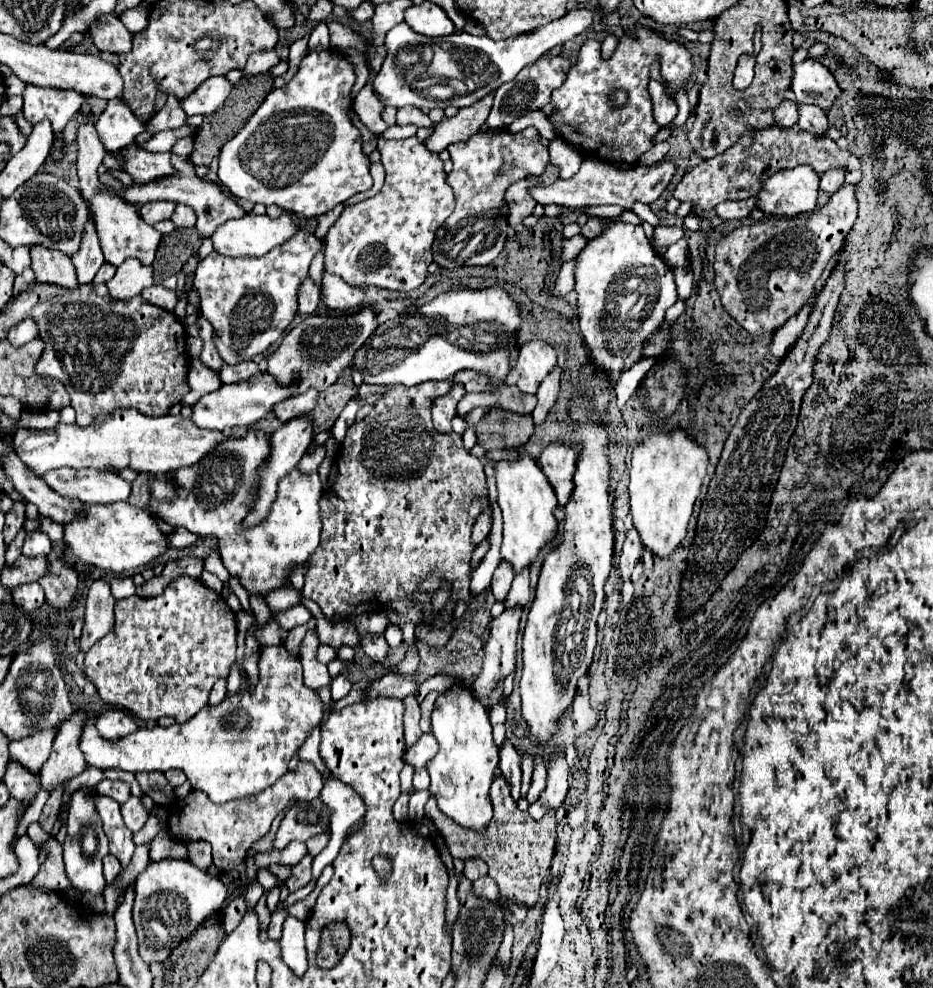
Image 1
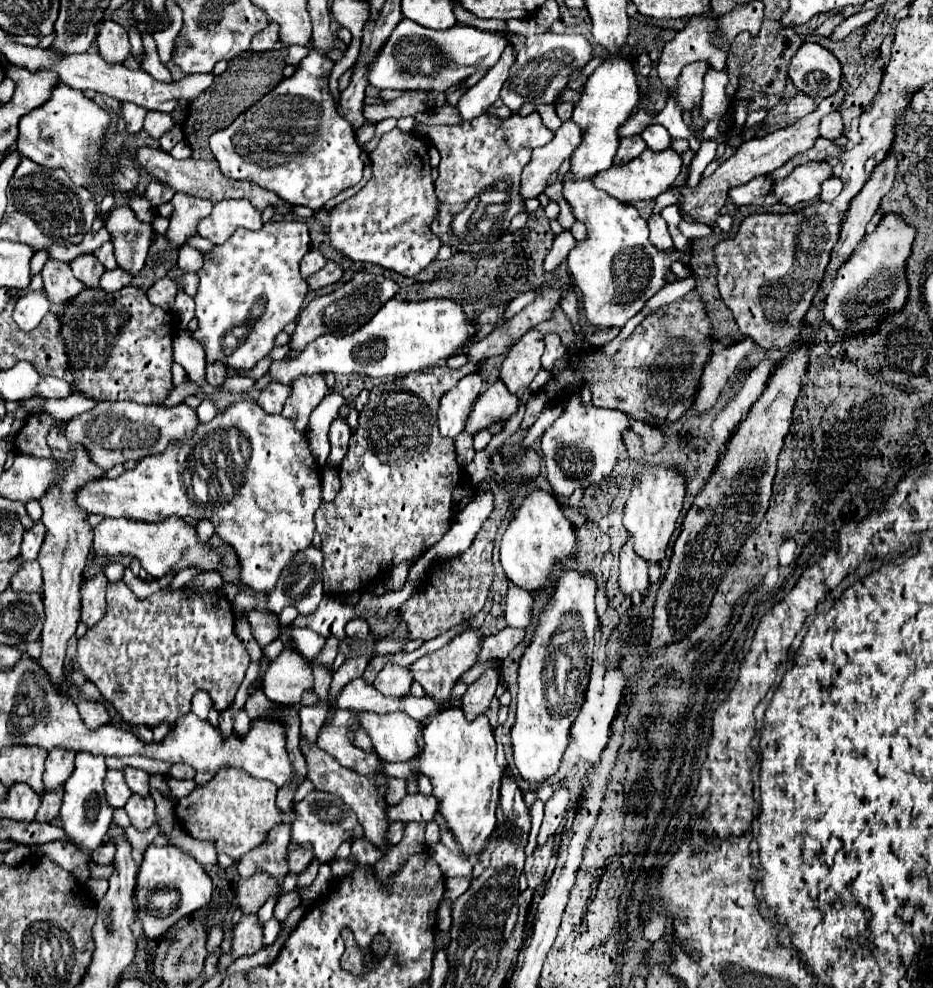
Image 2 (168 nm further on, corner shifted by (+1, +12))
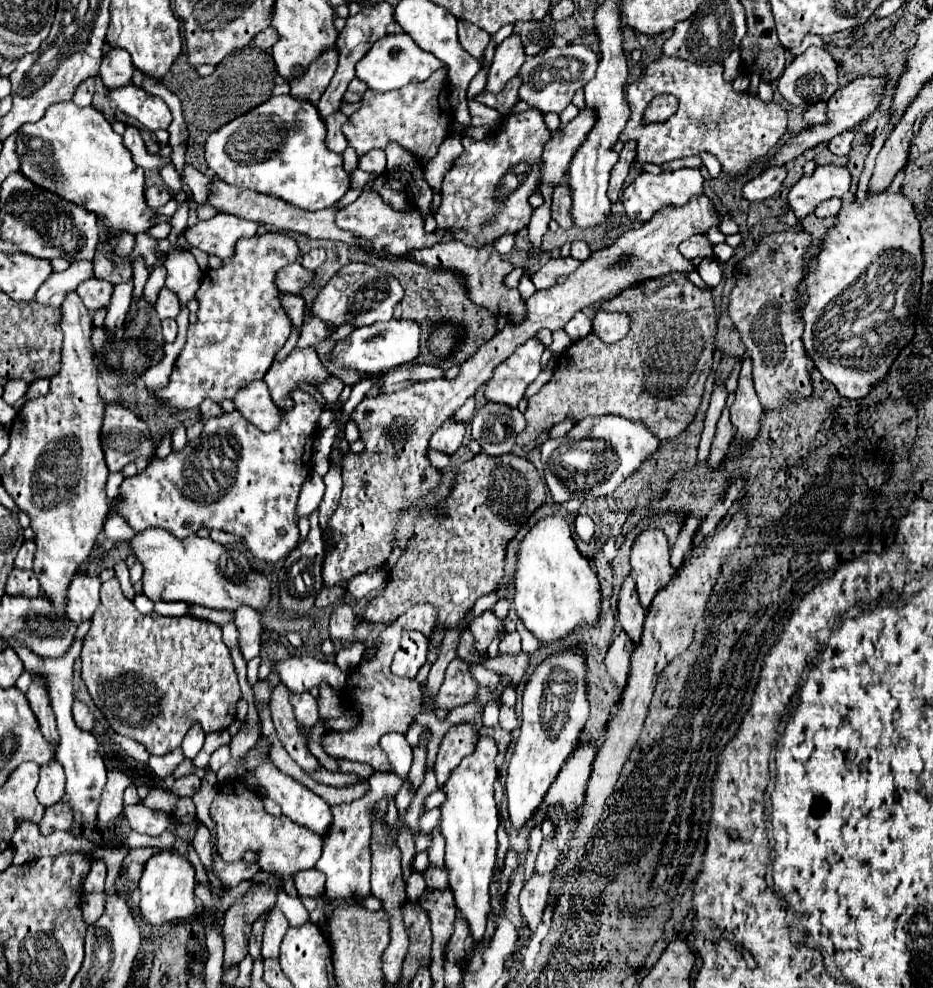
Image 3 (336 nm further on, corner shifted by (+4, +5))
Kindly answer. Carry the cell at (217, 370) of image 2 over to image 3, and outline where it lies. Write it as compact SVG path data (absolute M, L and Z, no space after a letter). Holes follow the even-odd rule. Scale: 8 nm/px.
M204 400L204 402L202 402L202 406L200 406L200 416L202 416L202 420L206 420L206 418L210 418L210 416L218 416L218 414L222 414L220 404L214 404L214 402L210 402L210 400Z

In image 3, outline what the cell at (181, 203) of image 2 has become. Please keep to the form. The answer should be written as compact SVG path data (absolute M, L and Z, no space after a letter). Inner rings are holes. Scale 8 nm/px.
M158 266L158 268L150 274L150 278L148 278L146 286L144 286L142 298L144 298L148 304L154 306L154 302L156 302L156 298L158 298L158 292L164 288L164 280L166 280L166 268L164 268L164 266Z

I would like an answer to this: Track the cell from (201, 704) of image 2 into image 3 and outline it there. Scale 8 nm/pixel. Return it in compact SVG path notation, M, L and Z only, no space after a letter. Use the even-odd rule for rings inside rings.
M192 726L190 730L188 730L188 734L184 736L184 742L182 742L182 750L184 750L184 756L186 758L190 758L190 760L194 760L196 758L196 754L202 750L202 746L204 746L204 732L202 732L202 728L198 728L198 726Z

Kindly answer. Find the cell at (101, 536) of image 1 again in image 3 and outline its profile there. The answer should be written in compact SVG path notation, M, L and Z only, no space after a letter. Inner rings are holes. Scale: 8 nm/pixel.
M146 530L130 540L130 546L134 556L144 564L144 594L154 602L186 602L230 612L236 612L242 604L260 612L270 602L270 578L252 570L246 554L226 548L212 538L192 534L190 538L178 540L166 530Z

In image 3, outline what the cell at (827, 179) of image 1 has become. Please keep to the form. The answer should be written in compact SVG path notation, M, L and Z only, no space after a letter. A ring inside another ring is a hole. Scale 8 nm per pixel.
M832 198L832 200L826 200L822 202L818 208L816 208L816 216L818 218L828 218L828 216L836 216L840 210L840 200L838 198Z

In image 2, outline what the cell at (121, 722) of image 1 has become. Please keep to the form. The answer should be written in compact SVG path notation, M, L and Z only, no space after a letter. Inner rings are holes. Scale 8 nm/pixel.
M79 701L77 707L79 707L79 713L81 713L81 717L89 729L97 729L101 725L111 723L109 711L99 701Z

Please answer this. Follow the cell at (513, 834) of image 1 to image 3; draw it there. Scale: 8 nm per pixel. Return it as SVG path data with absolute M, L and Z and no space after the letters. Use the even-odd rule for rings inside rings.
M534 874L530 882L524 886L524 894L520 894L520 912L530 928L530 936L536 932L538 924L542 922L544 910L550 900L550 886L552 886L552 874Z

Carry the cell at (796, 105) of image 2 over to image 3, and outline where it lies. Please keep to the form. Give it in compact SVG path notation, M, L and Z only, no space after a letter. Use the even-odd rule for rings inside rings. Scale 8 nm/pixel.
M818 102L818 104L814 104L814 106L808 106L808 110L806 110L806 114L804 114L806 124L814 126L814 124L826 122L826 106L828 106L826 102Z

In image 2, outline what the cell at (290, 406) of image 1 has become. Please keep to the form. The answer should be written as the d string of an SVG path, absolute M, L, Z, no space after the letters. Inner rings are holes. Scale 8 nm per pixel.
M269 383L261 395L257 397L257 403L267 411L267 413L281 413L285 399L289 399L289 385L281 383Z

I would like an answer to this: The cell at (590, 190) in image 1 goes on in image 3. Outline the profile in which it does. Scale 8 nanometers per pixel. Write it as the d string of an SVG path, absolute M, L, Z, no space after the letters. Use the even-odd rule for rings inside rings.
M680 168L674 172L662 172L662 174L638 174L634 184L630 184L622 192L622 202L626 206L626 214L630 220L636 222L648 222L656 212L660 212L666 206L684 206L690 202L692 196L704 194L704 178L694 168Z

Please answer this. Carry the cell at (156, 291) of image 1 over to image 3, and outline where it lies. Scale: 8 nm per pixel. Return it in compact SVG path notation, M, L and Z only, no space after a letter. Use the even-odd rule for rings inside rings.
M162 288L160 290L160 296L156 300L156 312L158 316L164 320L164 318L176 318L180 314L180 302L178 302L178 296L168 290L168 288Z

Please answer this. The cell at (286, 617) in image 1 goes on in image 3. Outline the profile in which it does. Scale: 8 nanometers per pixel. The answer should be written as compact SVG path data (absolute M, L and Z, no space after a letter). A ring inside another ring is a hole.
M294 390L294 406L282 410L282 420L274 432L262 432L250 424L238 410L222 414L218 418L208 418L198 440L186 444L182 452L172 452L168 458L154 458L146 470L126 478L122 484L122 500L116 504L116 512L126 518L126 522L140 534L146 528L164 528L176 538L186 538L200 528L224 530L242 536L248 550L266 562L278 562L288 552L292 552L300 534L294 522L294 508L298 494L306 476L312 470L312 448L316 434L316 422L322 408L316 398L304 390Z

